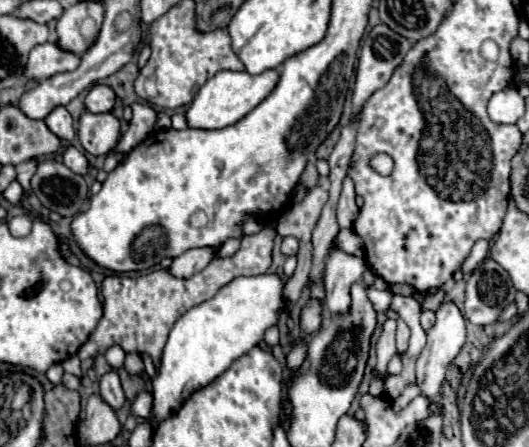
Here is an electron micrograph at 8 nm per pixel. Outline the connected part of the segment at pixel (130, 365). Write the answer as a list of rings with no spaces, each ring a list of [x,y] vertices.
[[[130,353],[126,357],[124,367],[126,367],[126,371],[128,371],[130,377],[136,377],[136,375],[142,375],[144,373],[144,363],[142,363],[142,359],[140,359],[138,353]]]

